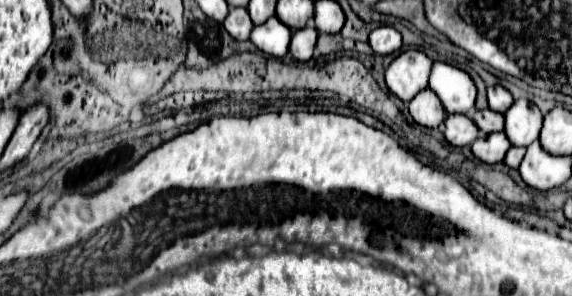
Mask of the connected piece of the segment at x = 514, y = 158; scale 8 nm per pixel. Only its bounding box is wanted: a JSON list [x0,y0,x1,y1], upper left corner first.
[504,147,526,169]

